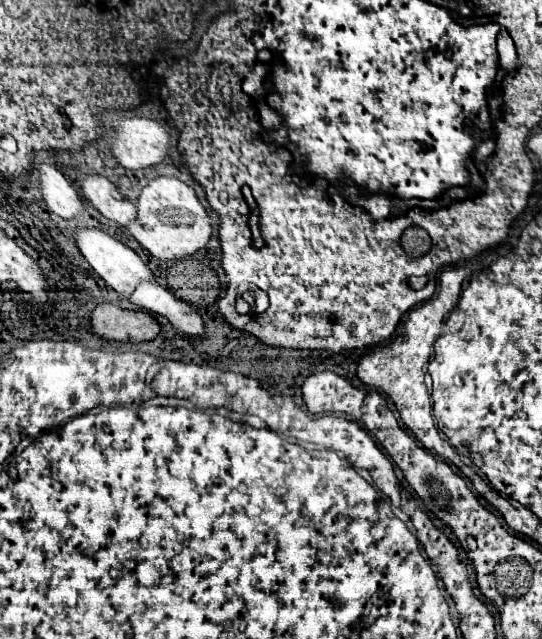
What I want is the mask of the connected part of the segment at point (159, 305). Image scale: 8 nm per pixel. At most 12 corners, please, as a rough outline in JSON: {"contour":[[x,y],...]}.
{"contour":[[143,280],[129,302],[165,316],[175,328],[203,334],[203,318],[155,280]]}

